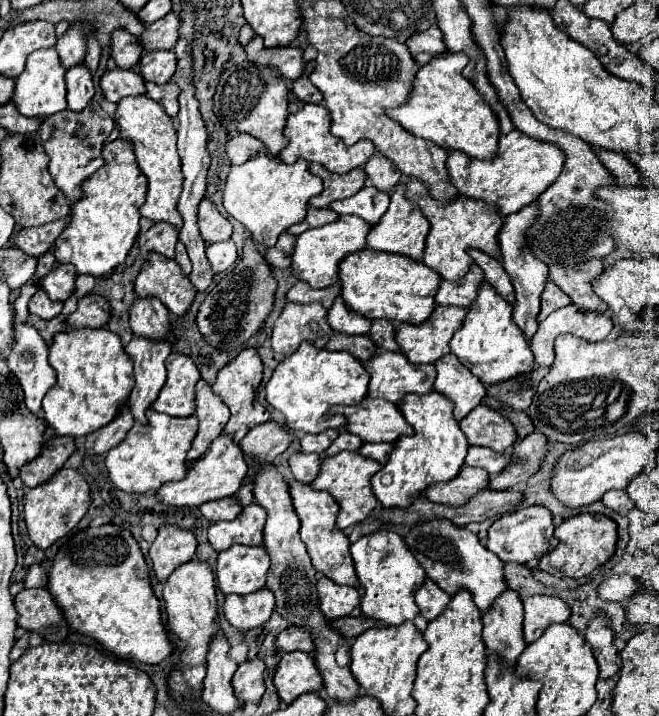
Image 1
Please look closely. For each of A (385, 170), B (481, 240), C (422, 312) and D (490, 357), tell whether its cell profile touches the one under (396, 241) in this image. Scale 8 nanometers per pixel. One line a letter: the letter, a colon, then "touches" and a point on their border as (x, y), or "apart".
A: touches (395, 185)
B: touches (422, 213)
C: touches (394, 253)
D: apart

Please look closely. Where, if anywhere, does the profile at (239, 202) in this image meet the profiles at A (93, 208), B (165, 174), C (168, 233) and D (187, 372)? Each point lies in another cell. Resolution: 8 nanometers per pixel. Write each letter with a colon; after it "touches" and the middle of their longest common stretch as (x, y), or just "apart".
A: apart
B: apart
C: apart
D: apart

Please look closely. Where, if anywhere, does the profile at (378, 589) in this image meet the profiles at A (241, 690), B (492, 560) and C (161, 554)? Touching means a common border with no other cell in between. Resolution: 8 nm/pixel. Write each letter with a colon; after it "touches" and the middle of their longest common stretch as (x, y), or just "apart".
A: apart
B: touches (422, 567)
C: apart

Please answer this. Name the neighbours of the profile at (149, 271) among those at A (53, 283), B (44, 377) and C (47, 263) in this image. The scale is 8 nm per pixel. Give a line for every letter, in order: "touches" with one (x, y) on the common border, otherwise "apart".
A: apart
B: apart
C: apart

